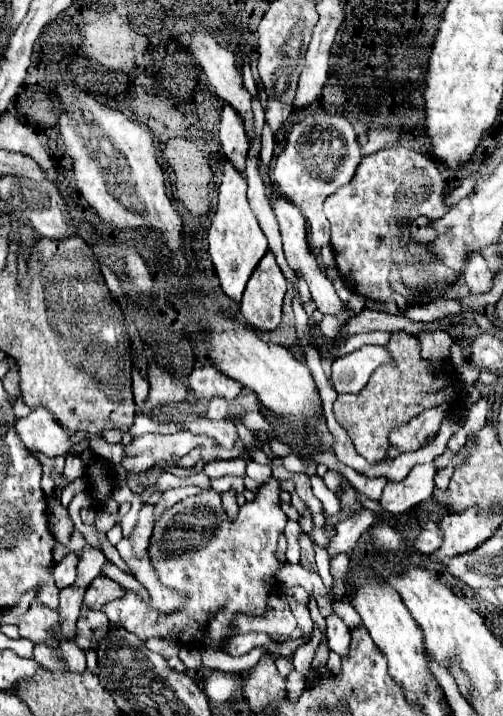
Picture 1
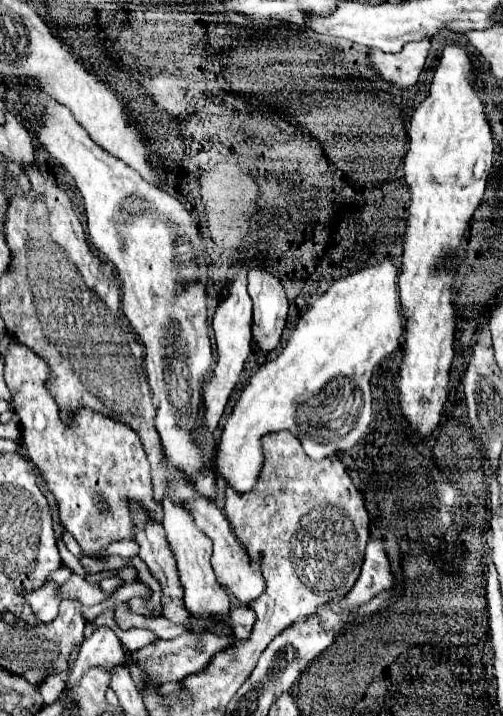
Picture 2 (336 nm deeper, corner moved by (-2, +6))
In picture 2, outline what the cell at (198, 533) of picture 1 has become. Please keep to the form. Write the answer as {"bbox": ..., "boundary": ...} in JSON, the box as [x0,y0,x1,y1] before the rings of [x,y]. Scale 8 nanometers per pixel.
{"bbox":[68,626,124,686],"boundary":[[[100,626],[96,628],[96,632],[86,638],[82,642],[80,648],[80,656],[74,662],[68,686],[76,684],[80,680],[80,676],[90,668],[90,666],[100,666],[100,668],[108,668],[108,664],[122,664],[124,662],[124,650],[122,644],[118,640],[118,636],[114,634],[112,628],[108,626]]]}

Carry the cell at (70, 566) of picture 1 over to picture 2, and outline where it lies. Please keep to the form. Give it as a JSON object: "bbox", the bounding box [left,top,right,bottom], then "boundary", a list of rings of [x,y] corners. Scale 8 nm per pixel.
{"bbox":[26,582,62,624],"boundary":[[[48,582],[48,586],[44,584],[42,588],[38,588],[38,590],[34,590],[26,596],[28,604],[32,606],[32,612],[38,616],[40,622],[48,624],[56,618],[58,606],[60,606],[60,600],[62,600],[60,588],[62,586],[58,582]]]}

